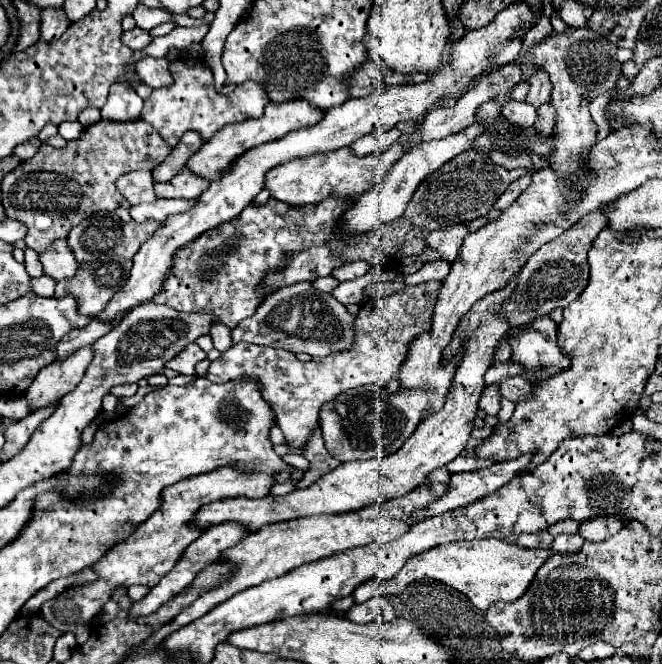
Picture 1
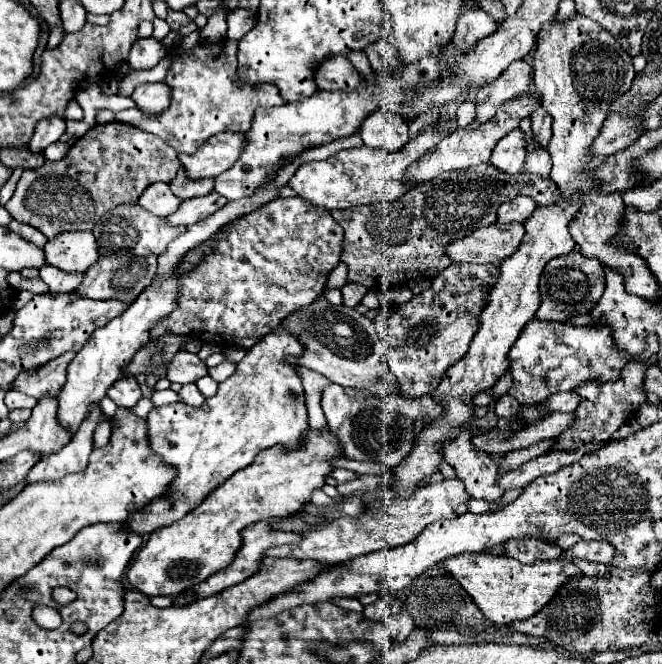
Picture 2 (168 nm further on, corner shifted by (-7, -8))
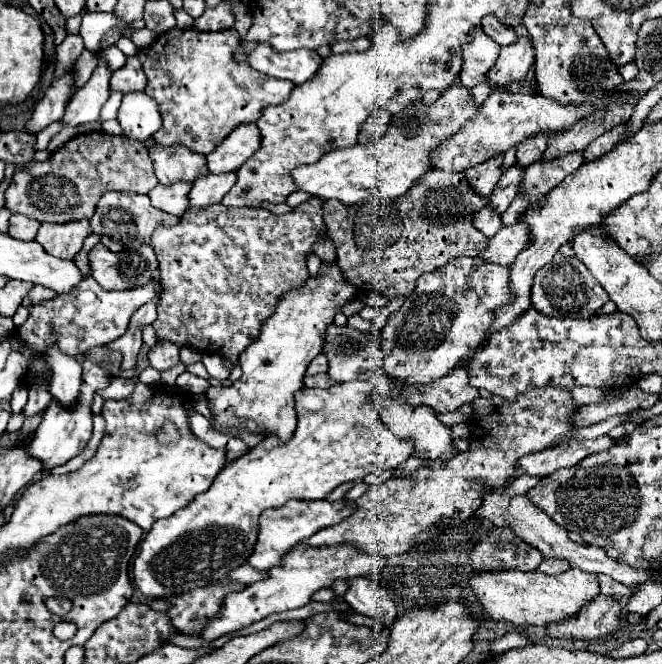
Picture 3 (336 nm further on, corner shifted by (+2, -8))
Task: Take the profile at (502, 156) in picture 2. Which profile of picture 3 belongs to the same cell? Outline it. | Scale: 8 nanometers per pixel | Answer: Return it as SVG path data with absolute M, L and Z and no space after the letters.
M496 153L494 157L490 157L490 161L484 161L484 163L478 163L476 167L468 169L466 171L466 177L470 181L470 185L474 189L478 189L478 193L482 195L490 195L492 189L496 187L498 179L502 177L502 153Z

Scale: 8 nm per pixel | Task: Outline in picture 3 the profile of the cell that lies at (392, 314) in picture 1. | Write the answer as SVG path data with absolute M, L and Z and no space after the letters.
M458 257L448 261L442 269L424 273L414 291L406 297L404 305L392 313L382 329L380 341L384 351L384 373L404 385L428 385L450 373L462 357L468 357L474 347L486 339L486 329L492 323L492 311L504 303L510 303L510 269L494 263L486 263L480 257Z

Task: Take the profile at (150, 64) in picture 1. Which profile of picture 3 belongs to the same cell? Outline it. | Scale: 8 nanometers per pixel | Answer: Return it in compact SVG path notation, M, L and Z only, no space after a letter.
M144 91L126 93L118 109L118 121L124 135L136 141L152 137L162 127L162 117L158 115L158 103Z

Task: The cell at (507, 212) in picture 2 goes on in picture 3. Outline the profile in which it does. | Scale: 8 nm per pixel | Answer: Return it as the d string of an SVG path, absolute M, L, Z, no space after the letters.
M486 205L486 209L482 209L482 211L478 211L474 215L474 227L478 231L482 231L486 237L492 237L498 229L504 227L504 223L502 223L500 215L496 213L496 209L490 207L490 205Z

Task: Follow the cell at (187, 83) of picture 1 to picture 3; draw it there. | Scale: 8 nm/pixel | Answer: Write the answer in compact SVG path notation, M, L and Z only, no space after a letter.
M172 29L170 33L162 33L150 47L138 51L148 77L146 93L156 99L164 121L162 129L154 133L158 145L184 145L194 153L206 155L232 129L254 123L266 105L278 105L288 99L294 85L258 73L250 65L238 65L232 59L236 47L238 33L234 29L216 33Z

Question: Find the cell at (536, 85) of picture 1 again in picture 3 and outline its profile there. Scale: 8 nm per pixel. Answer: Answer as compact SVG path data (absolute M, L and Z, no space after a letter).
M536 133L536 135L528 137L528 139L524 139L522 143L518 143L516 145L516 149L518 149L518 155L516 155L518 165L528 167L532 161L538 161L542 157L542 153L546 151L546 141L548 141L546 133Z

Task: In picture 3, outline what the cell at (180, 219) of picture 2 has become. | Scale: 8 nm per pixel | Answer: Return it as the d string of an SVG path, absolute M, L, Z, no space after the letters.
M208 173L206 177L202 177L202 181L194 181L188 193L190 207L208 207L220 203L222 197L234 185L234 181L236 181L236 173L220 173L220 175Z

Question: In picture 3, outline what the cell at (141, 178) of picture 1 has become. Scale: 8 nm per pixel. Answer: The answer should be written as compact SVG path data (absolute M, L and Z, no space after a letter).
M178 183L178 185L156 185L148 197L152 201L152 205L156 209L162 209L170 215L182 215L190 205L186 205L186 193L190 191L192 185L186 185L186 183Z

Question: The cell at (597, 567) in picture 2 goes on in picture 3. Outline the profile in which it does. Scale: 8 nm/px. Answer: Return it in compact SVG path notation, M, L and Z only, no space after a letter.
M598 573L596 577L598 577L598 583L600 583L600 593L604 593L604 595L624 597L624 595L632 595L634 593L634 589L630 589L630 587L618 583L618 581L614 581L612 577L606 577L602 573Z

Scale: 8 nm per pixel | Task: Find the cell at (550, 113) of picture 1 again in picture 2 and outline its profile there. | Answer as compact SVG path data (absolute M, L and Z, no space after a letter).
M531 141L531 145L527 147L527 157L525 157L521 173L533 173L533 175L549 179L551 157L549 157L547 149L541 149L535 141Z

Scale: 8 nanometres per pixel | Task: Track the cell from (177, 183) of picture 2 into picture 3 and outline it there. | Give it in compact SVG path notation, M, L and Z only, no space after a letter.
M156 145L150 149L150 155L154 159L156 177L162 185L172 185L178 181L194 183L198 177L206 175L204 155L190 153L190 149L182 149L180 145L172 145L172 149Z

